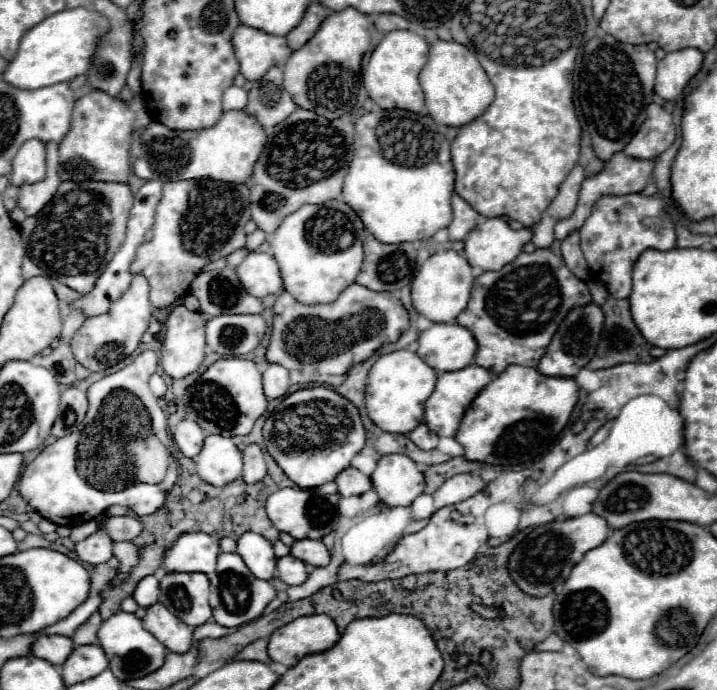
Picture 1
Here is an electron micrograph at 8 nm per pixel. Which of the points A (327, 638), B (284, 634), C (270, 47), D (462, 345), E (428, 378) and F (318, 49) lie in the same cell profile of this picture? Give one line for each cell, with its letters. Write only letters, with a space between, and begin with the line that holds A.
A B
C
D
E
F

